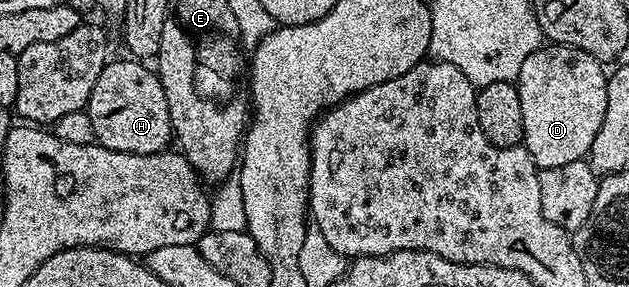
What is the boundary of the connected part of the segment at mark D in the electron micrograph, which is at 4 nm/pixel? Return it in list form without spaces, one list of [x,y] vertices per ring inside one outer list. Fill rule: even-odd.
[[[550,43],[537,48],[535,54],[527,54],[527,62],[523,62],[523,70],[519,70],[515,83],[519,90],[519,106],[523,106],[523,146],[531,154],[538,169],[567,166],[567,162],[588,157],[595,142],[595,134],[599,134],[607,114],[609,82],[607,72],[601,68],[604,68],[602,61],[591,58],[591,54],[578,48],[569,48],[566,44]]]

